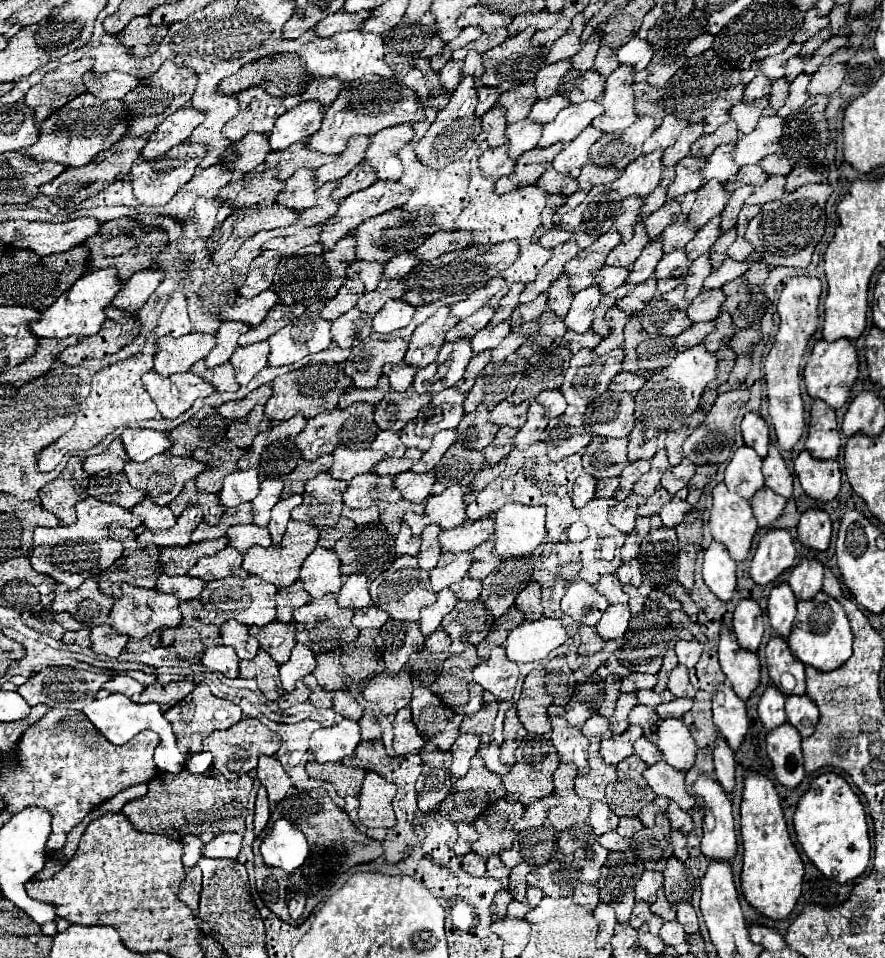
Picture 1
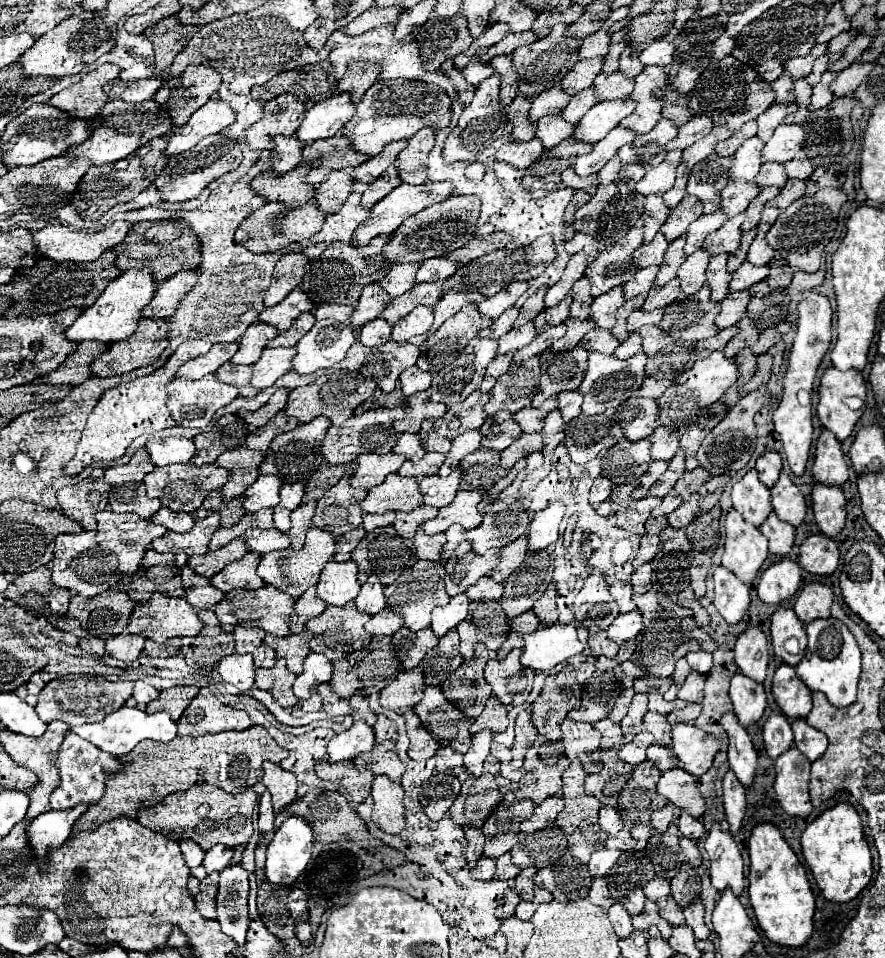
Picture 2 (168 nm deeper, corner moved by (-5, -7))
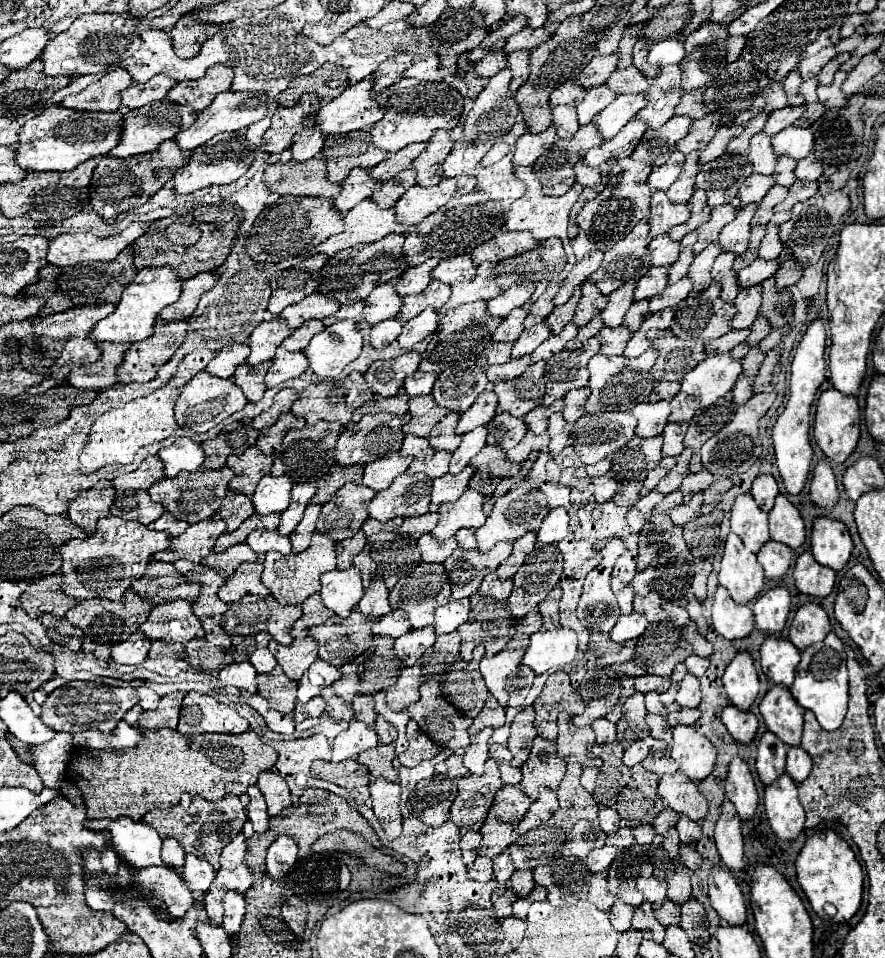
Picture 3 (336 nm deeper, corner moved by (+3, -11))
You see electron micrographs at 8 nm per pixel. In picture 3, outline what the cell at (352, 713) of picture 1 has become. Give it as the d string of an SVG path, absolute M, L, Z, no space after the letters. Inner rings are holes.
M355 696L351 702L351 708L355 710L355 718L365 722L367 726L373 726L375 722L375 710L373 710L373 696Z

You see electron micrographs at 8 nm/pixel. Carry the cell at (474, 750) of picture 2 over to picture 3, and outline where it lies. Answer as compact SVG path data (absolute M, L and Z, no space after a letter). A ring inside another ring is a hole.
M483 728L477 736L471 738L471 744L469 744L469 748L465 750L465 754L463 754L463 764L467 766L467 770L469 770L471 774L475 774L475 762L479 762L479 772L483 774L483 764L485 764L485 760L489 758L489 756L487 756L487 750L489 750L491 732L493 732L493 728Z

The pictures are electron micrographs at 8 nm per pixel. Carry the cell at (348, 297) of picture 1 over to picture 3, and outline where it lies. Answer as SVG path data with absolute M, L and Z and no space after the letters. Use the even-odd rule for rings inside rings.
M381 284L381 286L375 286L373 292L367 296L363 318L373 326L381 320L393 318L399 312L399 308L401 308L401 296L395 292L391 284Z

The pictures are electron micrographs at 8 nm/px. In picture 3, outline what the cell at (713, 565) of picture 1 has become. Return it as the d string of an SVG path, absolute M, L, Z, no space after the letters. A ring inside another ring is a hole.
M717 586L713 600L713 628L727 640L745 638L753 630L753 614L749 606L737 604L723 586Z

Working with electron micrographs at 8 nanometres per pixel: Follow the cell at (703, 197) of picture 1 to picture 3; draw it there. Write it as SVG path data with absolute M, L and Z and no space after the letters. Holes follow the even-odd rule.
M751 174L743 180L739 194L737 194L737 210L741 210L741 206L747 206L751 202L761 202L761 198L767 194L767 190L773 186L773 178L771 176L763 176L763 174Z

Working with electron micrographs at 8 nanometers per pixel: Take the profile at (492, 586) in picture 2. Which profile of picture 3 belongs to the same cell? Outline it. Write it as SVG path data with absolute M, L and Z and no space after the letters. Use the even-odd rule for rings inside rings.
M495 572L487 574L479 586L479 594L489 594L497 600L505 600L511 594L511 590L513 590L513 582L511 580L499 580Z

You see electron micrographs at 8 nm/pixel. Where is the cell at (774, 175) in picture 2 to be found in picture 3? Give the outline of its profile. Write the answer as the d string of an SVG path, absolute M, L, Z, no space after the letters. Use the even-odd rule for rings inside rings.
M779 156L779 160L777 160L777 166L775 166L775 170L773 170L773 178L775 178L775 182L777 184L781 184L781 186L791 186L793 182L795 182L795 178L793 178L793 168L795 168L795 160L791 160L791 158L787 158L787 156Z

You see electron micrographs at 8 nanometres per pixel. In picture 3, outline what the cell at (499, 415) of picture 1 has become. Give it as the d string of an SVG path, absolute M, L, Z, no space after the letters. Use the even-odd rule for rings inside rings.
M555 400L551 406L547 406L547 408L535 408L535 410L531 410L531 412L527 412L525 416L523 416L523 420L527 422L527 428L529 428L529 432L533 432L533 434L541 434L541 432L545 432L547 430L547 420L549 420L549 416L551 414L555 414L555 412L561 412L563 410L563 400Z

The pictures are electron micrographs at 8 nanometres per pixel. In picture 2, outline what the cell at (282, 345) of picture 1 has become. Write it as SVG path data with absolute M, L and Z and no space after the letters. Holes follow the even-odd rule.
M321 320L299 340L293 370L299 374L311 374L323 368L331 368L341 362L347 350L355 344L353 330L337 320Z

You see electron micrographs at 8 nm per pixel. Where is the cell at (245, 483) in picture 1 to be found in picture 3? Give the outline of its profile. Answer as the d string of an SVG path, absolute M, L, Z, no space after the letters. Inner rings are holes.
M265 476L259 480L259 486L255 494L251 496L255 512L257 514L271 514L271 512L283 512L289 506L289 490L291 480L287 476Z

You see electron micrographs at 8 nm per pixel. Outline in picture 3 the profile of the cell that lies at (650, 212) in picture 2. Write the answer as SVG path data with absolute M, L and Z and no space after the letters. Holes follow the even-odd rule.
M657 190L651 196L651 214L649 214L649 236L655 238L665 234L671 226L681 224L689 218L689 204L673 204L667 200L665 192Z

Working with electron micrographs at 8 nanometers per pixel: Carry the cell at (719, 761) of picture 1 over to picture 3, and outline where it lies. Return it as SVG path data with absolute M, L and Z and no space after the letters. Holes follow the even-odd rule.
M723 800L721 816L715 826L715 844L721 856L721 862L731 870L743 870L743 836L741 836L741 818L735 814L735 806L729 800Z

